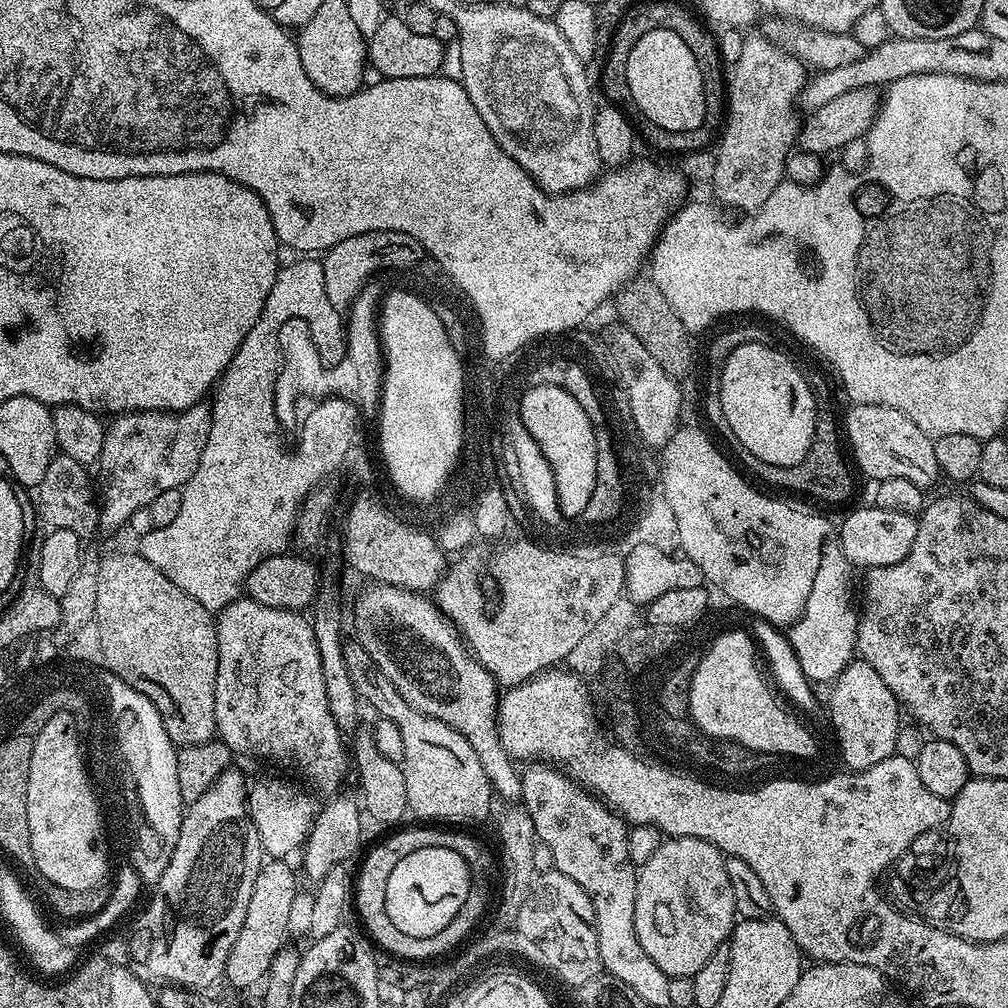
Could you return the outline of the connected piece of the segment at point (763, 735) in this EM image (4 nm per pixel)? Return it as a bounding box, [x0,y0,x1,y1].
[687,631,816,758]

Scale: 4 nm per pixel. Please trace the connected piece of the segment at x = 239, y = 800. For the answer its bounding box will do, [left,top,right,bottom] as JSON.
[128,770,266,990]

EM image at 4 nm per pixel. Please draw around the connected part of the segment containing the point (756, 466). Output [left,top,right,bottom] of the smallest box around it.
[752,406,852,504]

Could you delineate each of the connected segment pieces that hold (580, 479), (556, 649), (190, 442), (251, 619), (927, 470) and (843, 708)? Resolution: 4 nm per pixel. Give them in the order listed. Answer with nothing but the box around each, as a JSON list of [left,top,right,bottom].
[[520,384,596,516],[434,538,625,689],[98,402,212,528],[214,598,350,794],[844,404,940,490],[828,658,902,772]]

